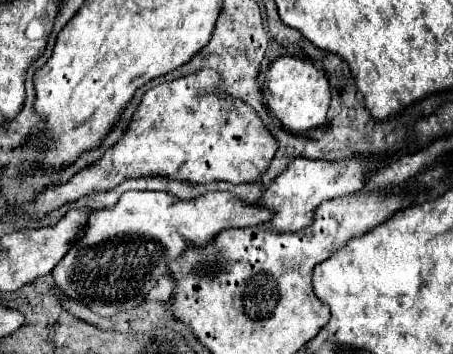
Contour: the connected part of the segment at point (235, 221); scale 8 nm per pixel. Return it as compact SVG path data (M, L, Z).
M127 191L121 195L121 199L113 207L93 211L89 215L81 239L75 241L69 253L55 265L55 271L51 271L51 275L53 275L55 287L67 299L83 303L91 307L91 311L103 317L113 317L115 313L123 309L127 311L145 303L147 293L157 285L157 281L169 275L169 263L175 261L187 247L203 247L211 243L211 239L219 235L219 231L225 231L231 227L265 225L269 223L269 219L273 219L271 209L265 209L257 203L245 203L241 197L233 193L207 193L191 201L181 201L167 193Z

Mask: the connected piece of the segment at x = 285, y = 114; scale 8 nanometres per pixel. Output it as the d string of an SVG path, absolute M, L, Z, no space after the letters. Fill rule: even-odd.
M283 55L271 63L265 73L263 97L267 109L279 119L279 123L291 133L307 133L327 123L327 109L331 103L331 83L323 69L309 59Z

